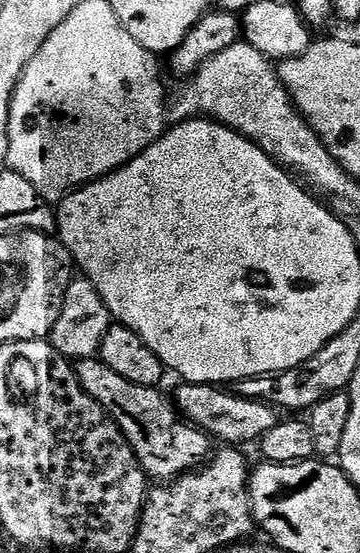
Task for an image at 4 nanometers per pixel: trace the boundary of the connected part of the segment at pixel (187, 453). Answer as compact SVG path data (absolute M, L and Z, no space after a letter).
M98 357L78 360L77 374L80 385L105 408L107 416L118 425L129 441L137 461L143 466L143 471L152 480L174 481L180 475L196 470L212 454L211 436L192 427L182 418L175 410L174 402L168 396L166 399L159 387L133 385L133 381L125 381L121 373L113 373L113 369L109 369L109 365L105 365Z

